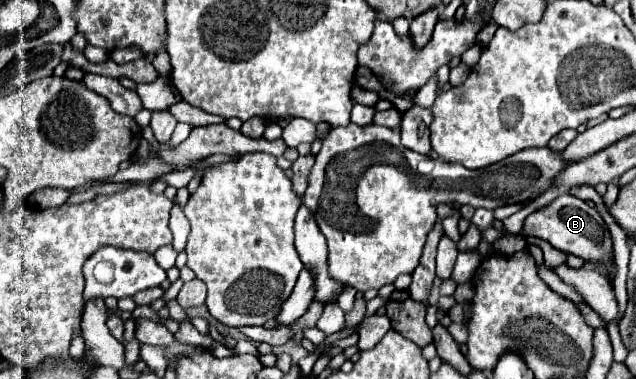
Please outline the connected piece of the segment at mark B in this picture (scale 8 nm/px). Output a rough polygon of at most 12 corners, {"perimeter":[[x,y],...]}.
{"perimeter":[[560,195],[524,221],[524,235],[604,263],[612,235],[586,201]]}

